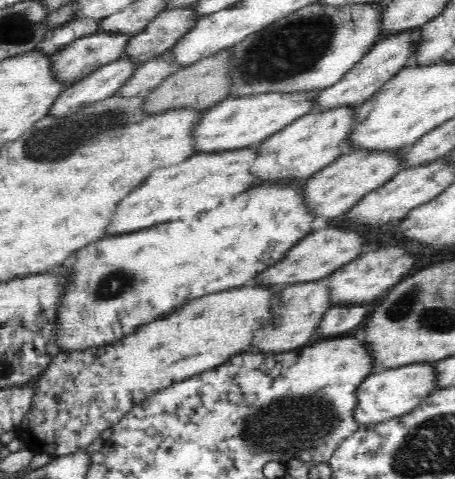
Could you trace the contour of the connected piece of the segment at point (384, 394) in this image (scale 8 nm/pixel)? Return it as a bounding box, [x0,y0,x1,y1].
[354,362,436,427]

